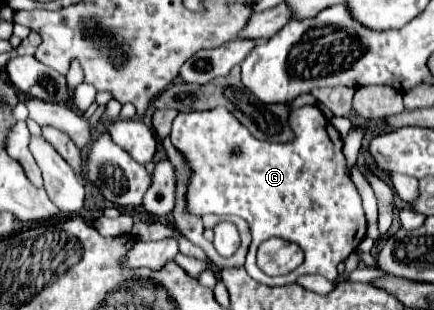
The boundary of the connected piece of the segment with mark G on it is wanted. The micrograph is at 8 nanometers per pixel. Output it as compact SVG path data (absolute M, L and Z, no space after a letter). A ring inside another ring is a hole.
M302 106L302 108L292 110L292 112L290 112L290 128L294 130L294 138L292 138L290 142L298 142L298 144L302 142L302 144L306 144L306 150L290 150L288 144L274 144L274 142L260 142L260 140L256 140L230 112L226 112L226 108L214 108L214 110L204 110L204 112L180 112L180 114L176 116L174 124L172 124L172 134L170 134L170 138L172 138L174 146L186 156L186 160L188 160L192 172L194 172L194 174L192 174L190 188L188 188L188 210L190 210L192 214L196 214L196 216L202 216L202 214L236 214L236 216L242 216L242 218L248 222L250 232L252 232L252 244L250 244L250 250L248 250L248 258L246 258L246 266L244 266L244 268L246 268L246 272L248 272L252 278L256 278L258 282L262 282L262 284L266 284L266 286L292 284L292 282L294 282L298 276L302 276L302 274L320 274L320 276L328 278L330 282L334 282L336 276L338 276L336 266L338 266L340 262L344 262L344 260L356 250L356 246L360 244L360 240L366 236L366 218L364 218L364 210L362 210L360 192L358 192L356 184L350 180L350 176L348 176L348 172L346 172L346 158L342 153L343 142L340 140L338 132L336 132L336 128L330 124L329 120L324 118L324 114L322 114L316 106ZM272 236L284 238L284 240L288 240L288 242L294 242L294 244L298 244L298 246L304 250L304 262L300 264L300 268L296 268L294 272L290 272L290 274L286 274L286 276L278 276L278 278L270 278L270 276L262 274L262 270L256 266L256 248L260 246L262 240L268 240L268 238L272 238Z

